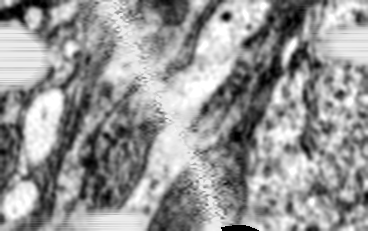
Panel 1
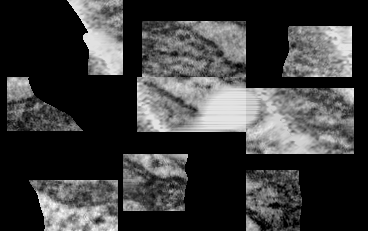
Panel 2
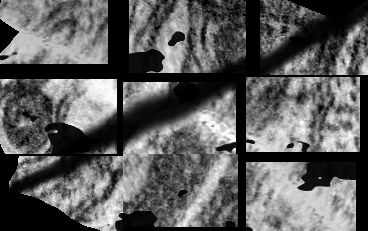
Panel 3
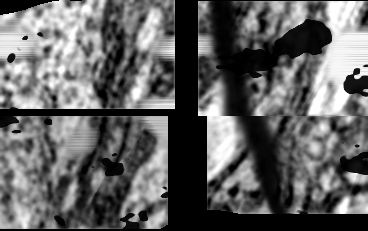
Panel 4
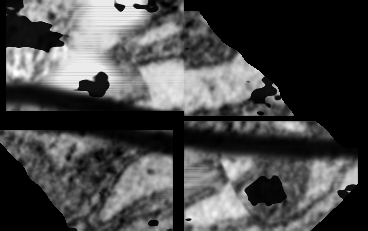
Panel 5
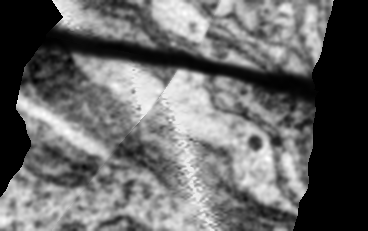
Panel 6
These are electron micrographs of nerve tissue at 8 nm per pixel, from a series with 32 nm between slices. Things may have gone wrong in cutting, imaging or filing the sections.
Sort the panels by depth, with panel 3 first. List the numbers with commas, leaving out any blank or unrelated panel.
3, 6, 1, 4, 2, 5

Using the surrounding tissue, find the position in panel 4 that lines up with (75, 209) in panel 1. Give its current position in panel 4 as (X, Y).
(285, 7)

